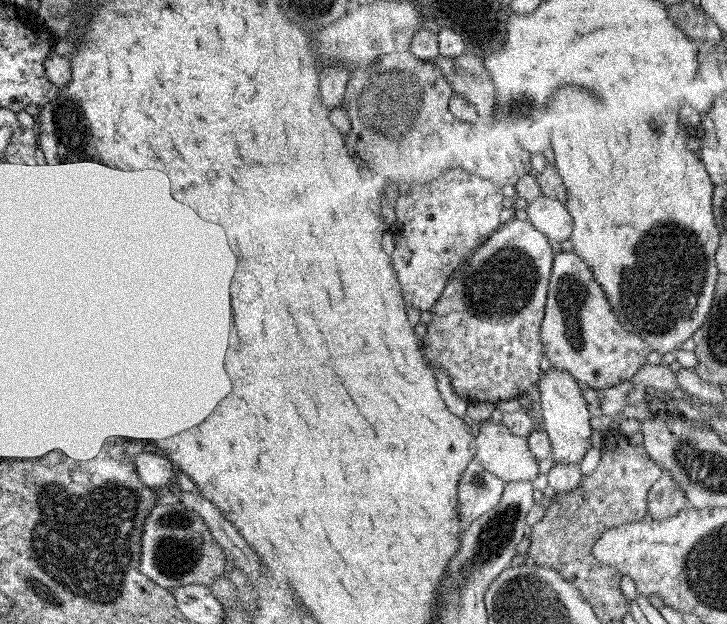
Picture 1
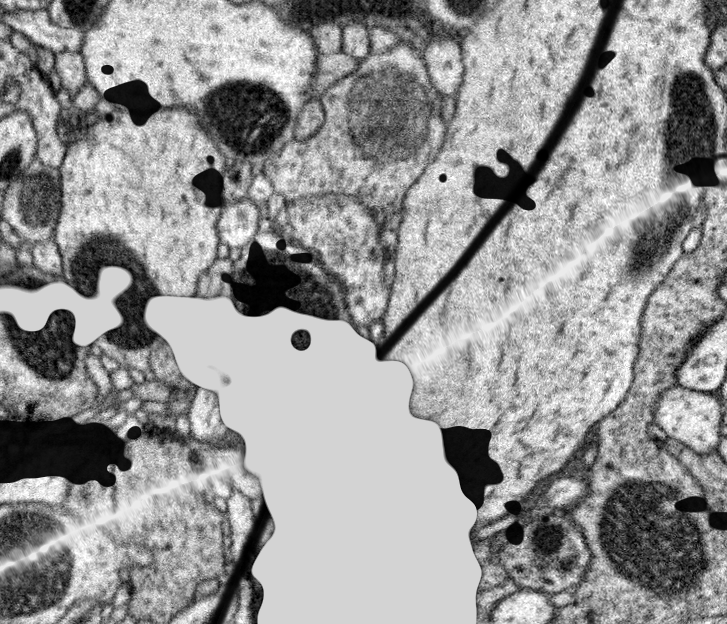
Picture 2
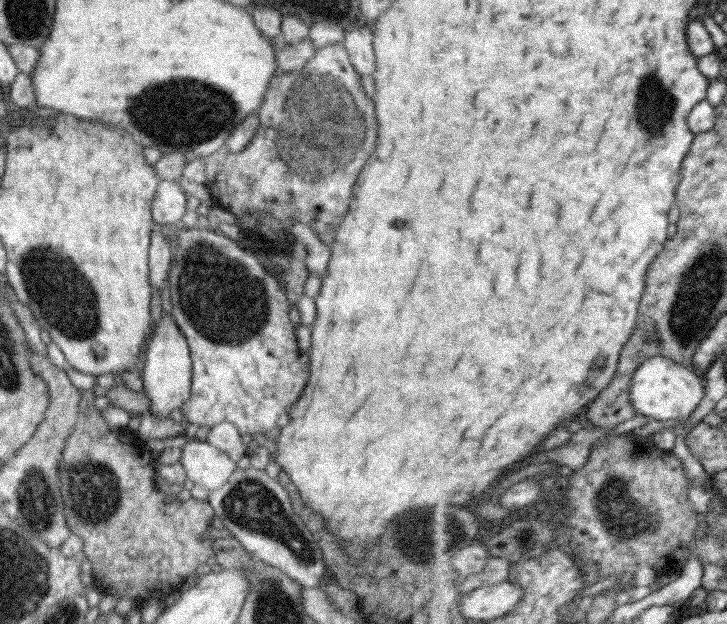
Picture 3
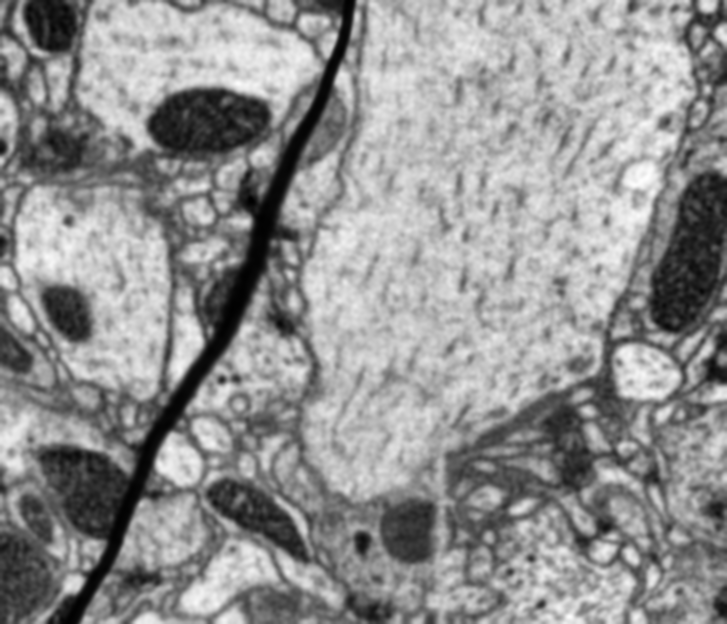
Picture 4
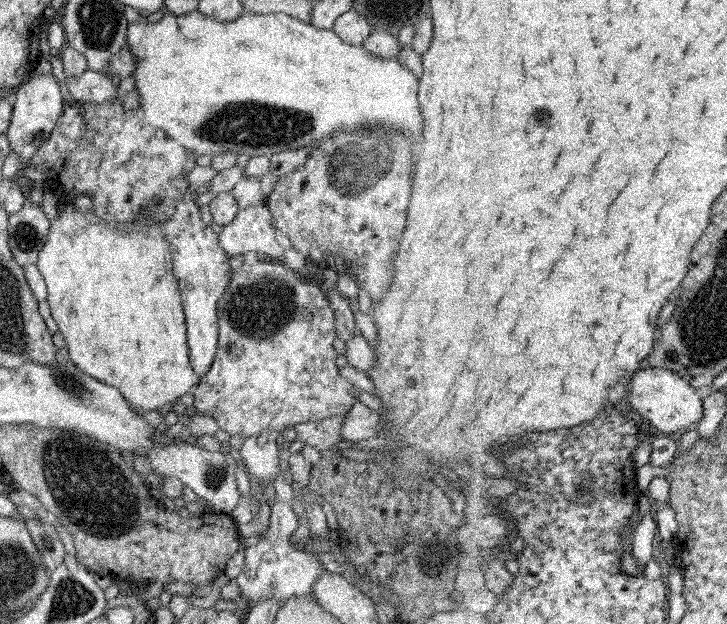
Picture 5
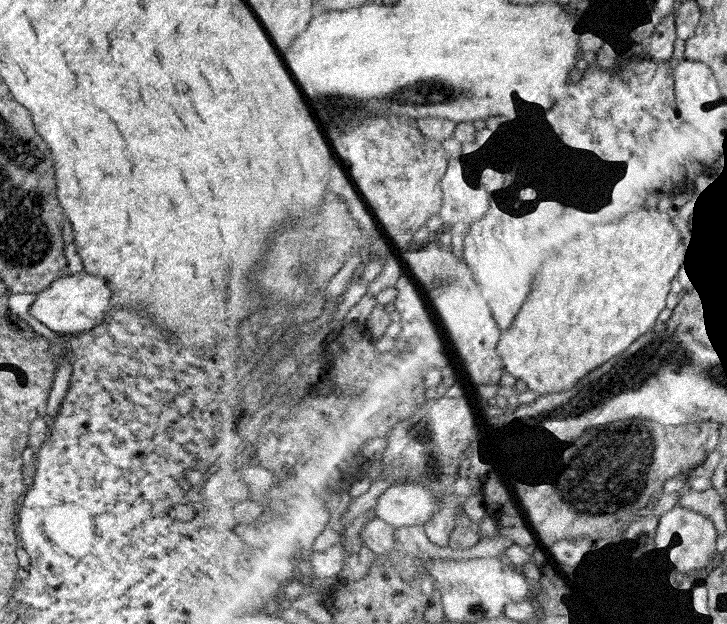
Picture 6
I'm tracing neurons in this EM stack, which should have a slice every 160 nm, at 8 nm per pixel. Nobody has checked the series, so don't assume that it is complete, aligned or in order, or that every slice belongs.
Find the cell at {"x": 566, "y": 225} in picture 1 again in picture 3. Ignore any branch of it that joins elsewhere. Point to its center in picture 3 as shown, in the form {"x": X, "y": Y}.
{"x": 168, "y": 206}

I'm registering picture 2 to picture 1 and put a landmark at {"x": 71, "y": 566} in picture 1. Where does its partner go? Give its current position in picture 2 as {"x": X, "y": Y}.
{"x": 680, "y": 586}

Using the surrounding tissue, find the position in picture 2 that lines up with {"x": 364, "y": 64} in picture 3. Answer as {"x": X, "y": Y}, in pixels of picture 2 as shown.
{"x": 437, "y": 63}

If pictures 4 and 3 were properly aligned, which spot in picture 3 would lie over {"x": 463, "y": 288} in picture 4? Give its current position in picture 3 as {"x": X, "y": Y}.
{"x": 482, "y": 301}

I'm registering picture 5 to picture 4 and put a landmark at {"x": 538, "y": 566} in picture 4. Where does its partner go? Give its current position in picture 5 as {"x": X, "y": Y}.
{"x": 566, "y": 601}

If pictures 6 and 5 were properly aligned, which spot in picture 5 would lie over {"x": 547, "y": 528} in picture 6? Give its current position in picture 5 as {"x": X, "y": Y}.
{"x": 136, "y": 556}

